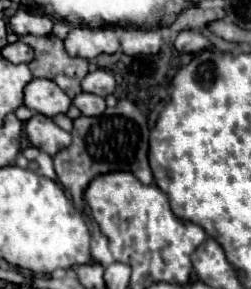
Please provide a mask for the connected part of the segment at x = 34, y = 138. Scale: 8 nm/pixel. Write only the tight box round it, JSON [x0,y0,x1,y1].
[25,114,71,156]

